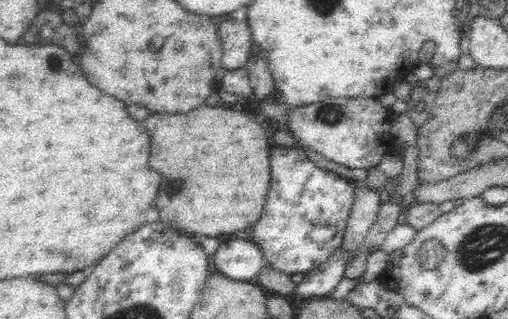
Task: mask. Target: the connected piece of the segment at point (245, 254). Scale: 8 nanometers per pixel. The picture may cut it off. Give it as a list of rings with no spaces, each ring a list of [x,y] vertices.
[[[228,236],[222,238],[215,252],[217,271],[235,281],[249,282],[265,265],[260,247],[251,240]]]

